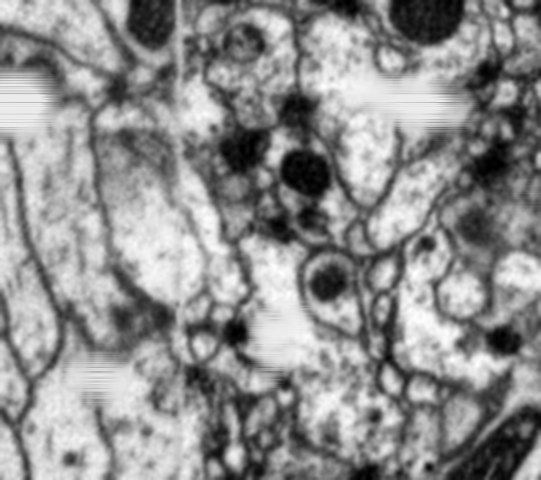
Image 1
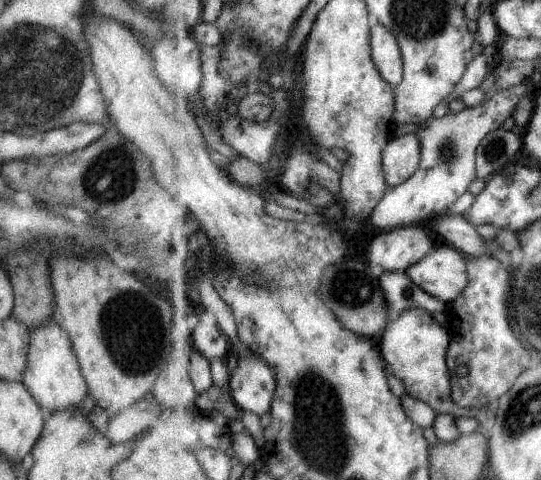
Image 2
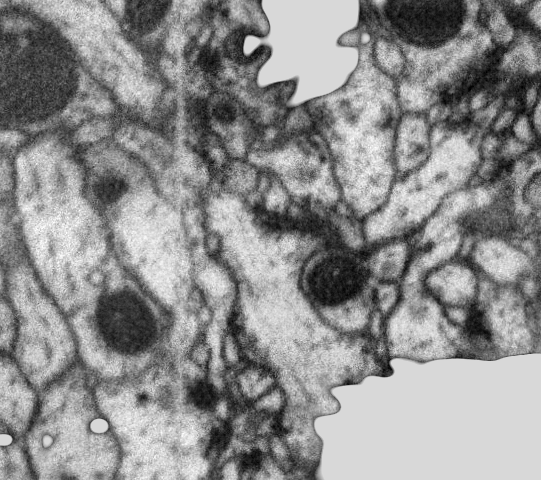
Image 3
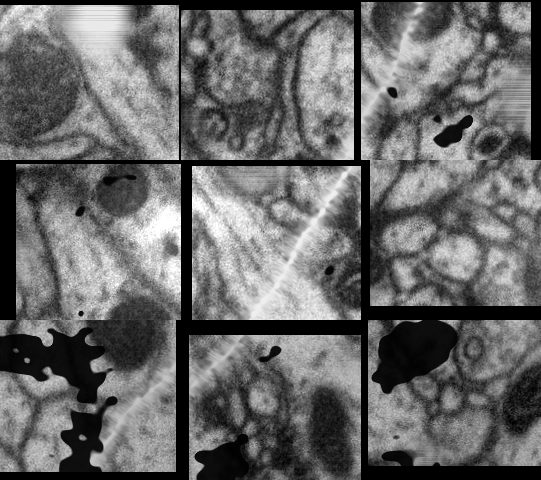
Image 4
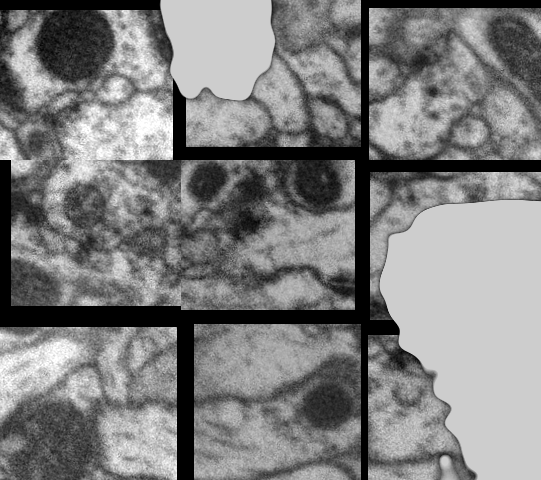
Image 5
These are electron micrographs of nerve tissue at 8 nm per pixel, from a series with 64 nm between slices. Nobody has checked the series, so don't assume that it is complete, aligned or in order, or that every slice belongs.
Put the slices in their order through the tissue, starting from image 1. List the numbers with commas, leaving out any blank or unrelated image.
1, 5, 3, 4, 2

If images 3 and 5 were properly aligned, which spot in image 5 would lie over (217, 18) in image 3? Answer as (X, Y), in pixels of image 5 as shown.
(53, 225)

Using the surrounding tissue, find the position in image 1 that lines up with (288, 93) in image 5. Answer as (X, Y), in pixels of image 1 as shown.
(403, 220)

